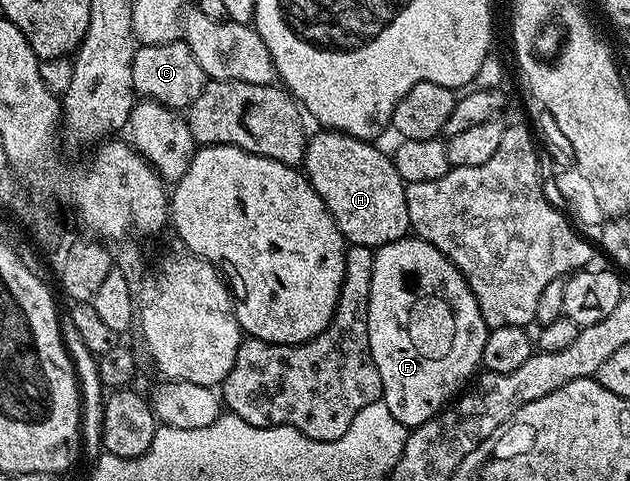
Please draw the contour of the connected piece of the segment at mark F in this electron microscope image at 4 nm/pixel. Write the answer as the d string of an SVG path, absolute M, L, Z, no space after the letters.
M407 237L377 248L373 281L370 333L374 355L382 367L382 379L386 379L386 399L390 399L388 411L396 417L397 423L413 429L437 415L475 378L482 367L488 328L480 305L460 269L456 269L456 265L452 265L452 261L428 241Z

